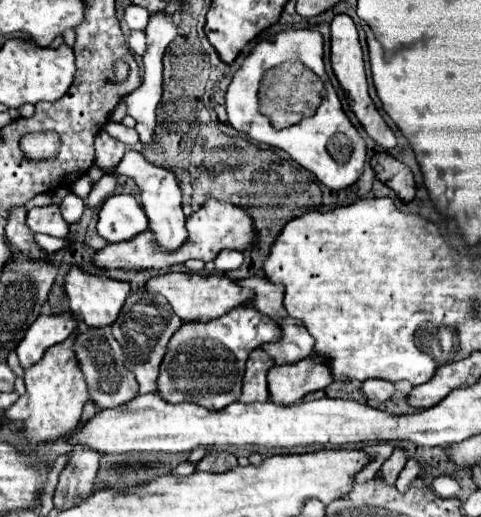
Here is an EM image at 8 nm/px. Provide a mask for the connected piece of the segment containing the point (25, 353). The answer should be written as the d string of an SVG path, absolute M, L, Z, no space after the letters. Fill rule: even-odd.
M71 313L39 317L31 325L31 329L27 329L23 341L17 347L17 355L23 369L29 369L33 363L37 363L51 345L65 341L69 335L77 331L77 327L79 327L79 321L75 321Z

